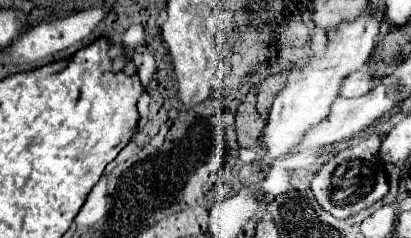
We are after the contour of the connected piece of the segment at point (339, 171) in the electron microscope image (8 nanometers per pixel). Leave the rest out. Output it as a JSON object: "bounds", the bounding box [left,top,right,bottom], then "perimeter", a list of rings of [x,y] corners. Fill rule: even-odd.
{"bounds":[311,135,389,217],"perimeter":[[[371,135],[367,139],[361,139],[355,145],[349,145],[347,149],[333,155],[313,177],[311,191],[317,199],[317,203],[329,211],[335,217],[351,217],[359,213],[361,209],[371,207],[375,201],[383,199],[383,195],[389,191],[387,183],[387,171],[379,157],[379,145],[381,137]]]}

